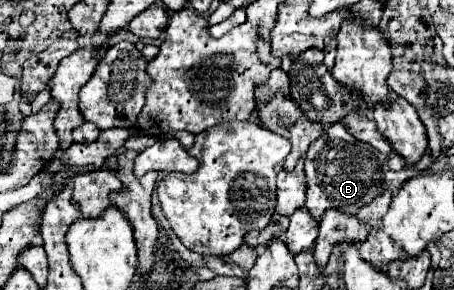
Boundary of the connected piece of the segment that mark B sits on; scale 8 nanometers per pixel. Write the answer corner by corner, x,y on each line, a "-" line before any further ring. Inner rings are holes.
336,122
328,130
324,130
324,134
308,148
308,154
306,154
306,182
308,182
306,208
312,214
312,218
316,218
318,222
322,220
322,214
330,208
336,208
344,214
358,214
358,210
362,206
370,204
384,190
394,188
394,192
396,192
408,180
406,168
410,168
410,166
404,166
404,160
400,160
394,152
386,154
364,142
356,142
356,138
352,138
352,134
348,134
348,130
344,130
344,124

